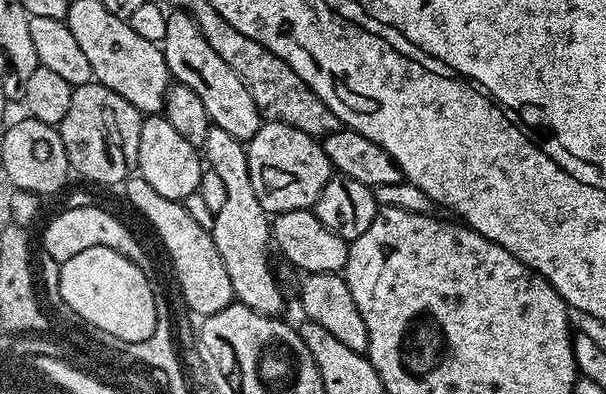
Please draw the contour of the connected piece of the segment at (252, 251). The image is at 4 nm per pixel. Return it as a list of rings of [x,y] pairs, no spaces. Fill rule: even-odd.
[[[213,125],[206,135],[206,143],[202,146],[202,157],[207,168],[216,172],[226,186],[226,204],[216,212],[210,232],[214,247],[218,247],[218,255],[222,255],[222,263],[226,263],[232,296],[239,304],[262,315],[280,317],[284,309],[284,293],[272,274],[271,263],[268,262],[270,214],[262,207],[262,203],[258,203],[258,195],[254,195],[245,142],[234,139],[234,135],[229,135],[222,131],[222,127]]]

